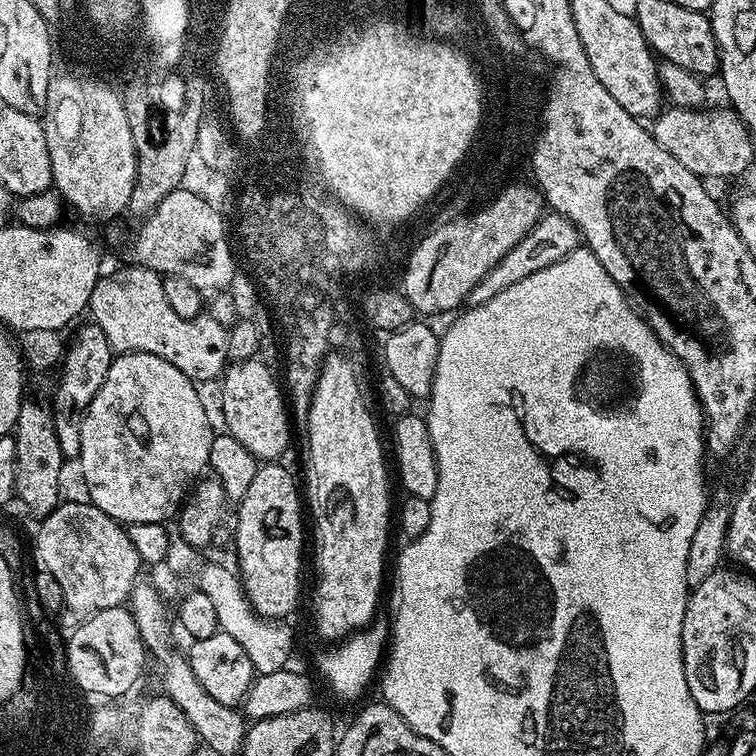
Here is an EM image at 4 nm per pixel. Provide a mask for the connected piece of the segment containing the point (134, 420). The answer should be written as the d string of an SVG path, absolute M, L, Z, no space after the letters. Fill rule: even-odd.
M149 352L117 355L80 421L78 463L88 487L87 499L125 526L168 522L181 511L193 487L192 479L208 468L213 435L210 422L206 422L206 410L202 410L197 385L178 366Z

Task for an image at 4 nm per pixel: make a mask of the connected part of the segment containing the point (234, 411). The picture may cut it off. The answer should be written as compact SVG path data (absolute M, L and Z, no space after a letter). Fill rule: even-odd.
M242 360L231 365L222 380L227 435L233 436L260 462L276 462L288 448L290 412L281 381L260 361Z

